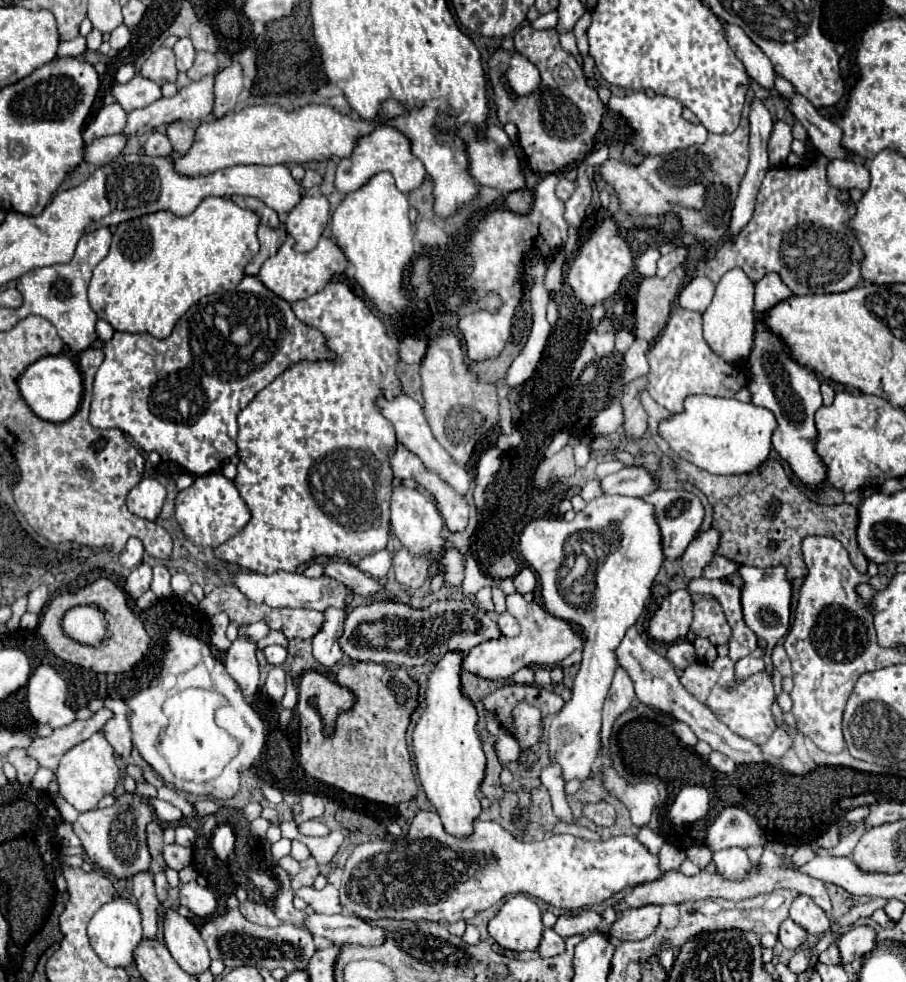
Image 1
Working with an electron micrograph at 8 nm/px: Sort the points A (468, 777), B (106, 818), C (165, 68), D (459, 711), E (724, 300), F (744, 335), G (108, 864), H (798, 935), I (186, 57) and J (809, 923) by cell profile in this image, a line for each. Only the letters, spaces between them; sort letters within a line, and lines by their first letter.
A D
B G
C
E F
H
I
J

